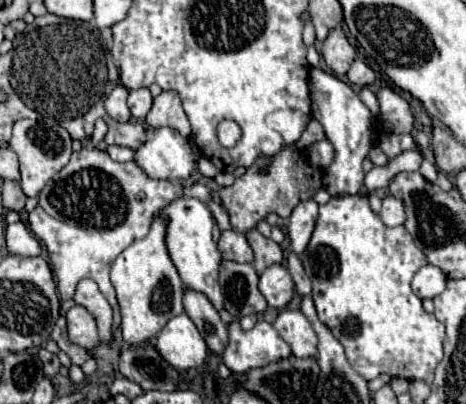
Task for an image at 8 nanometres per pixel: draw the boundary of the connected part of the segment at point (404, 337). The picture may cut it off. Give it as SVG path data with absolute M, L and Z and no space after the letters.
M364 193L348 197L332 197L320 205L314 235L300 255L304 271L312 281L312 299L318 311L318 319L336 335L344 345L348 361L364 379L376 379L380 373L392 377L404 377L408 381L426 381L432 385L434 371L442 359L444 325L424 311L420 297L412 291L412 275L426 265L426 255L416 247L412 235L404 225L386 227L376 213L372 213L368 197Z

